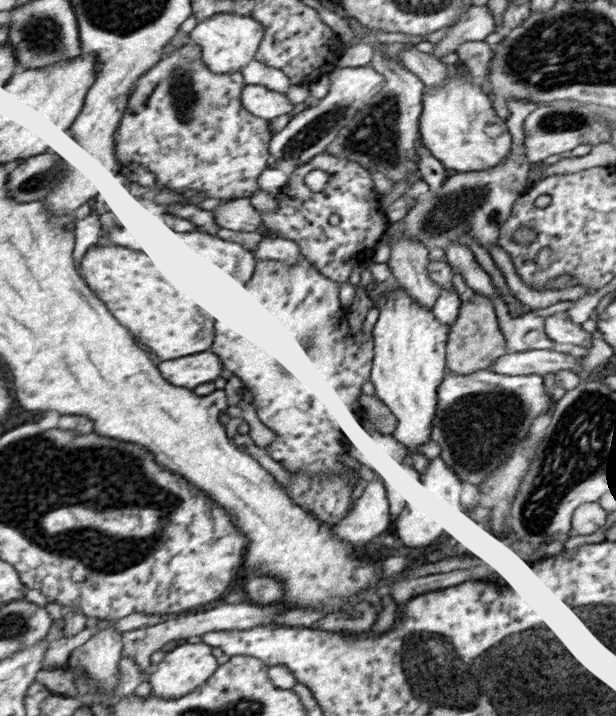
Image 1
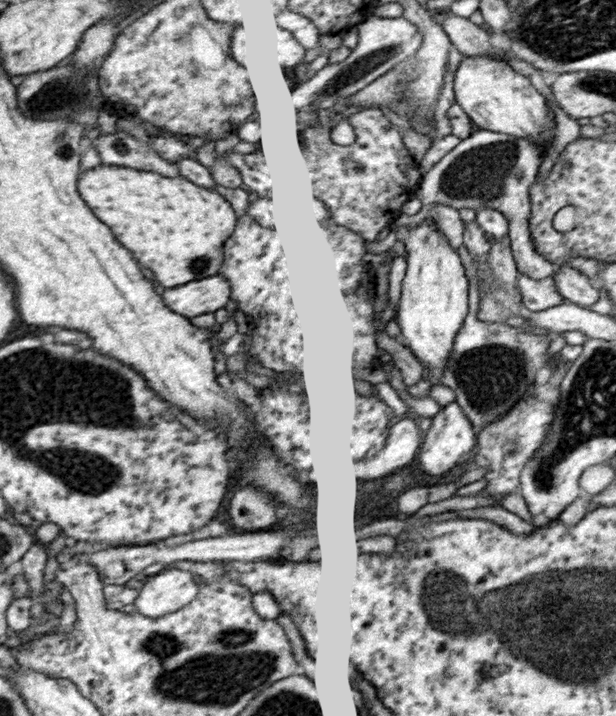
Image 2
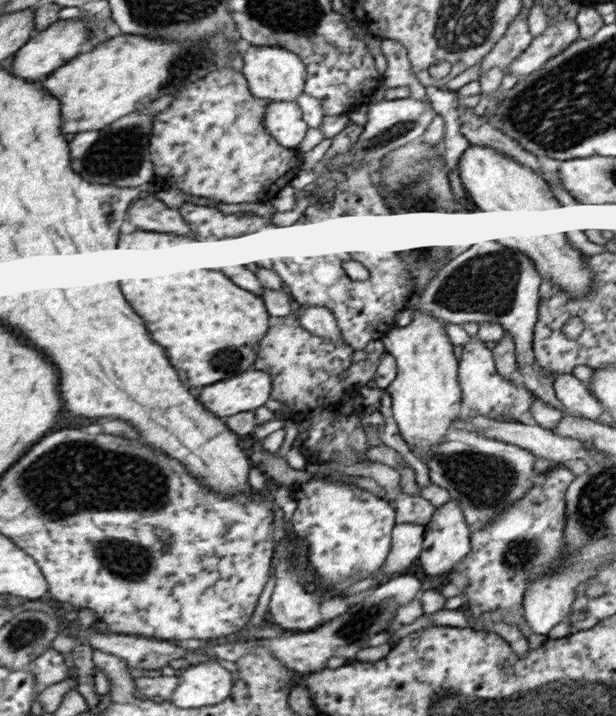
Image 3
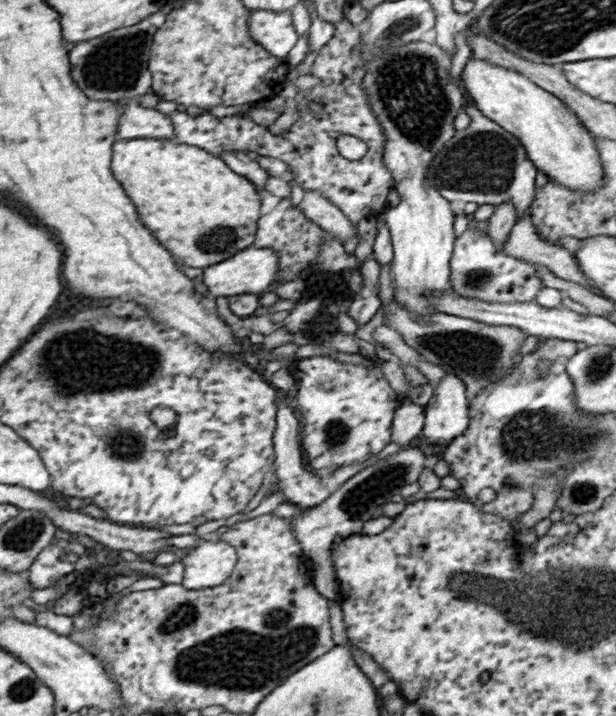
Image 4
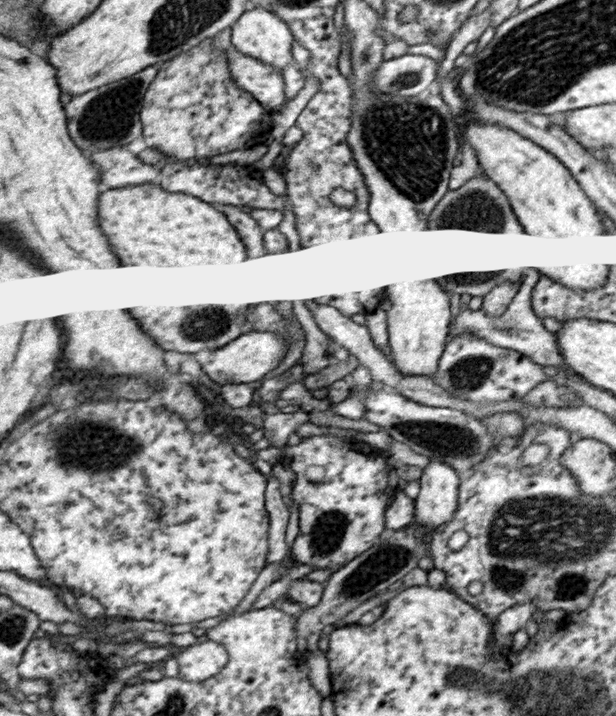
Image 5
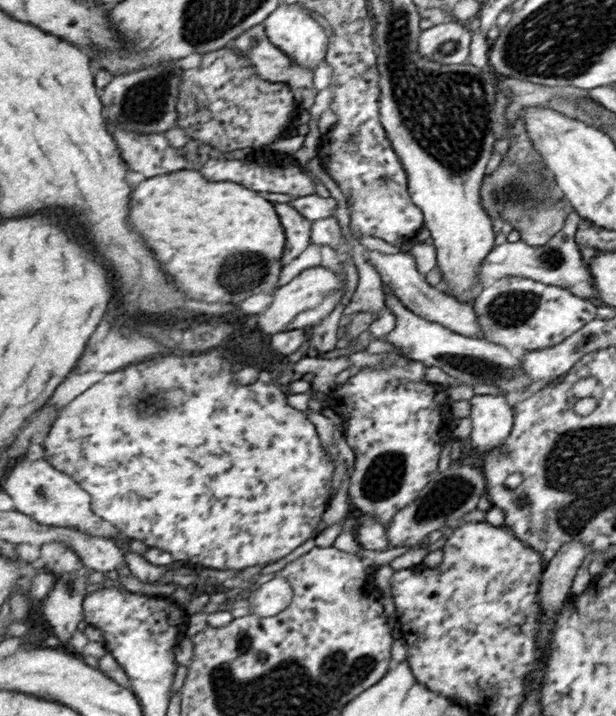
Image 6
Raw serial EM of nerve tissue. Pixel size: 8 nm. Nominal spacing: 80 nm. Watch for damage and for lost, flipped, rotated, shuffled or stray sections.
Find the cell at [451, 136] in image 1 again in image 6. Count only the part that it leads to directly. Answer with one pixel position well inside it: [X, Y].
[600, 184]

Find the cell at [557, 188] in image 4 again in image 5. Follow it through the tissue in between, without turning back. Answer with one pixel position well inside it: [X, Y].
[550, 300]

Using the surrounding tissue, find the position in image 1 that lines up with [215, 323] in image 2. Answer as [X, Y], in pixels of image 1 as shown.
[217, 392]

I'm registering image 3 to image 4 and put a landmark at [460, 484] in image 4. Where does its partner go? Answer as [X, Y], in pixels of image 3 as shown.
[457, 608]

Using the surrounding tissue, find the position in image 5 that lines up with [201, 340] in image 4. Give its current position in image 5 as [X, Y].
[194, 426]

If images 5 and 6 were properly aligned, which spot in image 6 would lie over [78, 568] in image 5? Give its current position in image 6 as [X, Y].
[137, 520]

